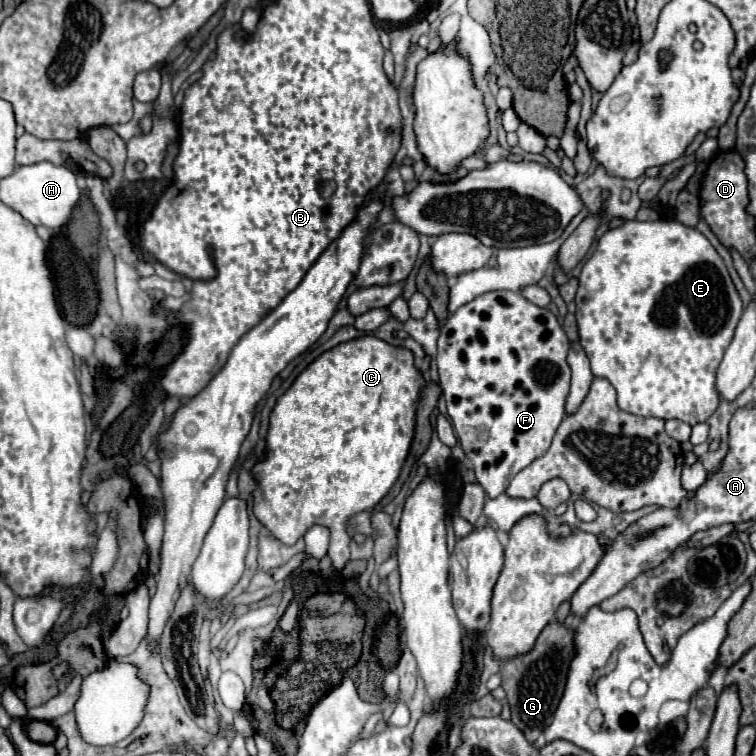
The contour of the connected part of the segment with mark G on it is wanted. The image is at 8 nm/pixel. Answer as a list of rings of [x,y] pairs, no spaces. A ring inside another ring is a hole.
[[[551,622],[539,634],[535,648],[529,654],[511,658],[501,668],[501,678],[503,678],[501,686],[511,706],[511,720],[513,724],[517,724],[517,728],[521,728],[521,732],[525,732],[525,738],[531,744],[535,744],[539,734],[553,720],[553,712],[563,696],[565,676],[571,658],[573,658],[573,632],[565,630],[557,622]]]

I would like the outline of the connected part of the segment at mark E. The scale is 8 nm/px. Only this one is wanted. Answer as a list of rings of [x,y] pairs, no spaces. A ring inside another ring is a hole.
[[[631,220],[605,232],[581,268],[575,304],[579,344],[589,356],[591,372],[613,384],[621,410],[663,420],[677,418],[691,426],[705,422],[717,410],[715,370],[733,340],[743,308],[723,258],[701,232],[677,220]]]

